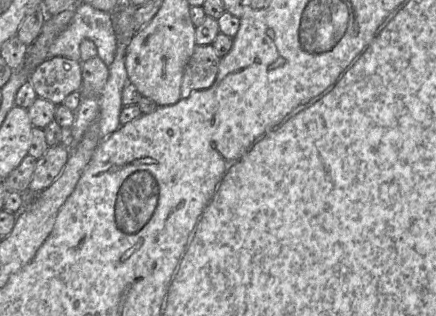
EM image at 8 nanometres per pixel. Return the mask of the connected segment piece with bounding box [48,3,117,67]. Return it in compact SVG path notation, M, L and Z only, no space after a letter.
M85 3L77 4L71 23L50 46L48 59L60 56L80 62L80 44L84 39L96 45L98 57L109 67L117 50L112 15Z

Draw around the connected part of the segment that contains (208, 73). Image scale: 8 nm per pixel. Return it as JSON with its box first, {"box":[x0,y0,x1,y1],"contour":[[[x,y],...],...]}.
{"box":[181,44,220,98],"contour":[[[196,44],[182,78],[181,98],[189,97],[192,91],[210,88],[217,77],[220,60],[211,44]]]}

